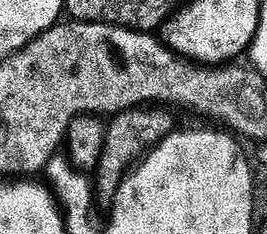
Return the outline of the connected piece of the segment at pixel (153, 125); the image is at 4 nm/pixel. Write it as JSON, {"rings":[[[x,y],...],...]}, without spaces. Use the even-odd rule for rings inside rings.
{"rings":[[[157,106],[124,110],[108,121],[107,140],[104,142],[103,159],[95,171],[95,195],[100,205],[110,205],[117,197],[129,170],[150,150],[176,131],[175,118],[168,109]]]}

